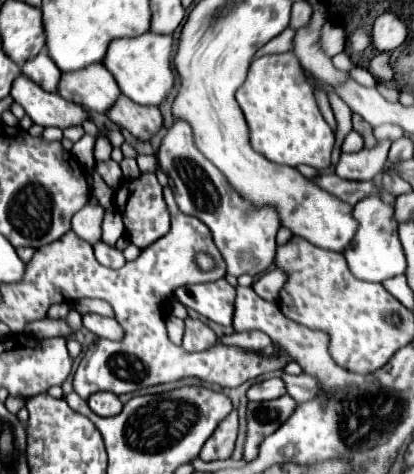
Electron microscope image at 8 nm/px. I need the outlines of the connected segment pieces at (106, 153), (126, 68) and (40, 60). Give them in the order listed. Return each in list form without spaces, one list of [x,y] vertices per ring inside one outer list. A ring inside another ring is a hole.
[[[97,138],[95,144],[95,160],[97,162],[107,162],[111,158],[111,144],[107,138]]]
[[[149,32],[139,38],[119,38],[111,42],[103,66],[115,76],[121,92],[127,98],[143,106],[161,106],[167,100],[169,92],[175,88],[171,52],[173,52],[173,36]]]
[[[43,50],[39,56],[31,58],[29,62],[23,64],[23,74],[29,76],[35,84],[39,84],[47,92],[57,92],[61,70],[55,66],[55,62],[47,56]]]

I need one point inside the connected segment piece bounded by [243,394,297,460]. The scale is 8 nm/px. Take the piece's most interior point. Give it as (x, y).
(263, 418)

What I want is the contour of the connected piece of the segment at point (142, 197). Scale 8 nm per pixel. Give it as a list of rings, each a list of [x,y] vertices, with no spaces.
[[[145,172],[133,180],[125,180],[115,194],[115,206],[123,214],[129,242],[133,242],[141,250],[147,248],[149,244],[153,244],[155,240],[163,238],[163,234],[167,234],[167,230],[171,230],[171,214],[163,200],[163,186],[159,184],[159,180],[153,172]]]

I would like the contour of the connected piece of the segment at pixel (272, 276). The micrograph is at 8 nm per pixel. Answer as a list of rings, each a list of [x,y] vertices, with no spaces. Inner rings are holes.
[[[275,268],[275,270],[265,272],[265,274],[257,280],[257,282],[253,284],[253,290],[255,290],[261,298],[265,298],[265,300],[277,302],[279,290],[285,286],[285,282],[287,282],[287,274],[285,274],[283,270],[279,270],[279,268]]]

